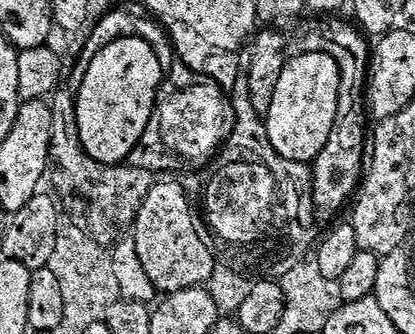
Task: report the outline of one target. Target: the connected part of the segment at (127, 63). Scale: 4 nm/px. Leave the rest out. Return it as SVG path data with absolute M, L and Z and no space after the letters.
M118 38L101 47L89 64L83 82L74 94L76 125L79 128L80 143L87 155L106 165L125 162L130 152L138 145L140 135L152 115L154 98L157 97L158 86L163 80L163 62L144 38Z

